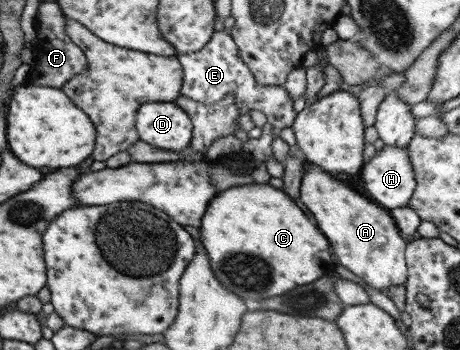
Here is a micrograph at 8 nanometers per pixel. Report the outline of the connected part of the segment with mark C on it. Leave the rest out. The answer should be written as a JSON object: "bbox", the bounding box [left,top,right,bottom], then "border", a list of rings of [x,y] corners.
{"bbox":[201,182,332,301],"border":[[[252,182],[252,185],[238,185],[222,193],[218,192],[201,219],[201,235],[212,271],[214,275],[218,275],[216,279],[240,299],[262,301],[288,293],[298,285],[306,285],[320,279],[332,267],[328,239],[286,193],[270,185],[256,185]]]}

